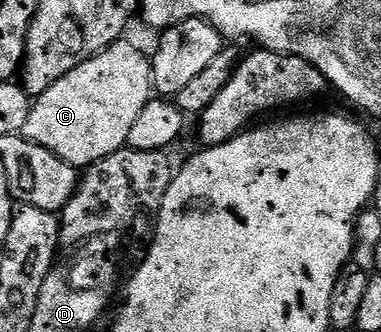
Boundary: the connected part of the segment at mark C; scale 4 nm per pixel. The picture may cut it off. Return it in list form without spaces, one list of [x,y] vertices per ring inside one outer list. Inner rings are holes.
[[[123,38],[117,44],[110,44],[103,52],[97,52],[91,60],[85,60],[80,66],[76,66],[76,70],[72,70],[68,74],[64,74],[64,78],[60,78],[60,82],[56,82],[56,86],[52,86],[52,90],[48,90],[45,94],[37,97],[30,105],[30,113],[28,114],[28,122],[24,126],[21,135],[27,140],[36,142],[40,146],[44,146],[48,150],[52,150],[52,154],[56,154],[60,158],[64,158],[64,162],[75,166],[89,166],[95,164],[100,158],[108,158],[108,154],[116,154],[121,148],[127,147],[126,139],[132,131],[132,126],[139,116],[140,110],[144,110],[144,106],[152,99],[152,81],[150,78],[150,62],[151,57],[146,56],[134,44],[129,44],[129,39]]]

